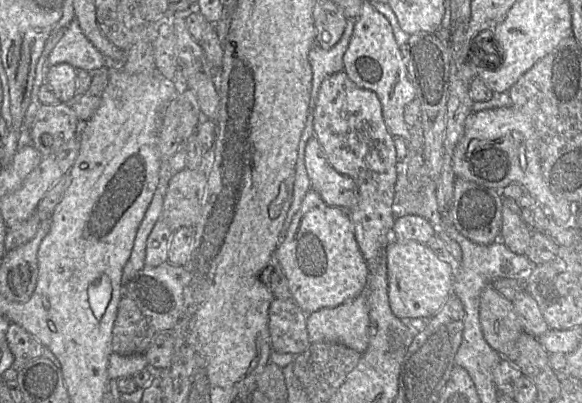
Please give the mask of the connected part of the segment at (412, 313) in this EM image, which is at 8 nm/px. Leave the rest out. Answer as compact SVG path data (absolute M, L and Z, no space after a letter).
M391 240L385 248L388 300L393 314L400 320L431 318L452 293L455 266L449 260L440 260L426 245L414 240Z

